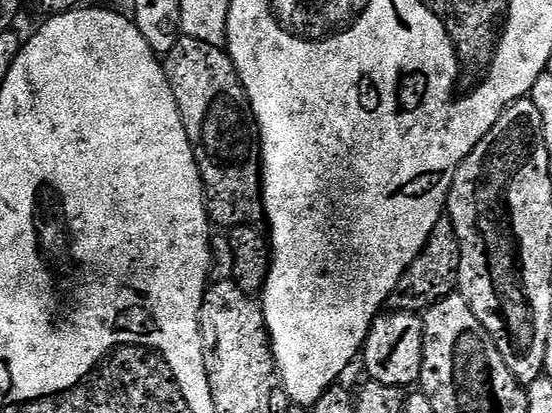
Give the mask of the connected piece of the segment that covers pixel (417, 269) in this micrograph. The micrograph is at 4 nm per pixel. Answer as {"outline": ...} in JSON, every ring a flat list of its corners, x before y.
{"outline":[[442,217,435,229,431,229,431,237,425,248,411,261,411,265,399,277,399,285,391,293,387,307,389,311,406,311,411,315,423,313,431,305,443,301,448,295,457,291,459,281,459,237,455,233,455,225,447,217]]}

